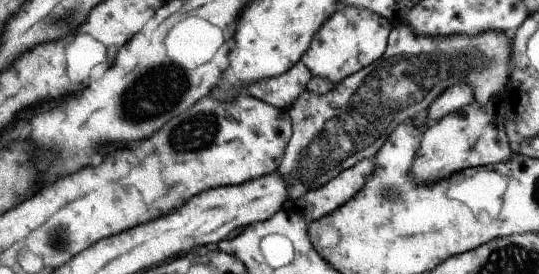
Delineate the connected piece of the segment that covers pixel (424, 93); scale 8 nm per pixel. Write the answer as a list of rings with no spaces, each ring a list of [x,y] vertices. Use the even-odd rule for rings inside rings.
[[[393,23],[387,37],[384,54],[377,61],[334,85],[329,96],[312,94],[305,89],[292,102],[292,106],[288,106],[291,137],[284,149],[282,162],[275,172],[278,172],[288,184],[289,201],[300,198],[310,189],[320,188],[344,169],[354,166],[356,162],[373,158],[395,126],[425,111],[432,100],[450,86],[468,84],[476,104],[485,106],[485,102],[492,95],[503,91],[508,82],[508,72],[510,72],[510,62],[512,62],[510,48],[512,48],[510,38],[505,36],[504,30],[484,30],[476,36],[464,36],[464,34],[416,36],[408,28],[408,24]]]

